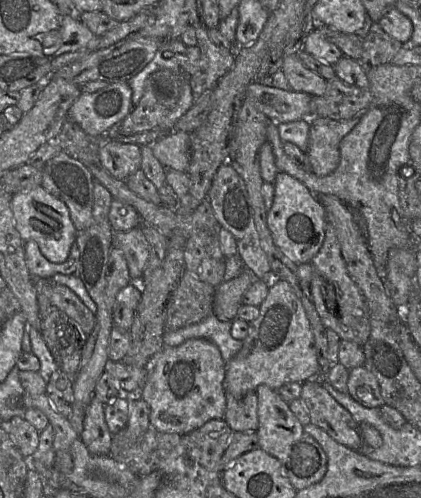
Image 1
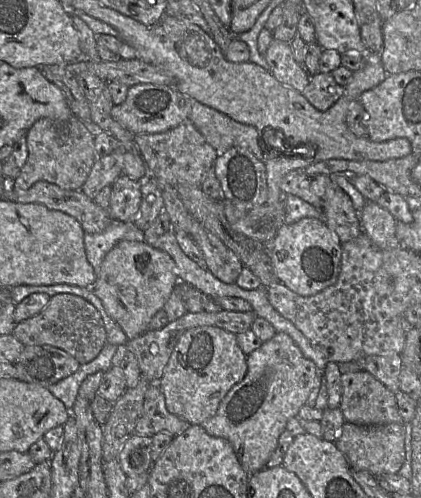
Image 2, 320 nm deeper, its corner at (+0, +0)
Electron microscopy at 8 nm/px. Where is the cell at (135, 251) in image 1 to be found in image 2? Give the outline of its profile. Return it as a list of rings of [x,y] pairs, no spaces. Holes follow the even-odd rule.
[[[38,181],[23,191],[14,191],[8,185],[2,198],[23,204],[42,204],[50,210],[61,211],[77,219],[85,233],[100,233],[112,222],[108,209],[97,205],[82,188],[64,190],[55,184]]]

